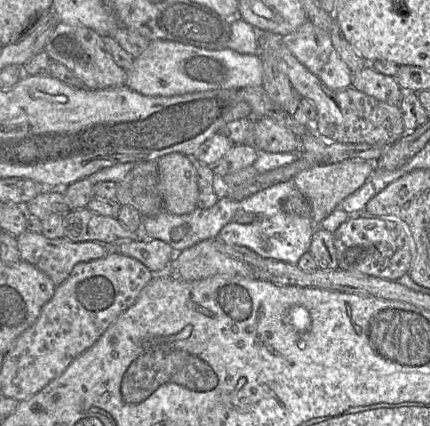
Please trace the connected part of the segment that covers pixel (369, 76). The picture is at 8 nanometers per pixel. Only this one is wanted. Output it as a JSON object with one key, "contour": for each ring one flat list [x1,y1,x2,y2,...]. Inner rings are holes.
{"contour":[[369,64,352,75,351,87,390,105,399,106,403,90,394,77,375,71]]}

